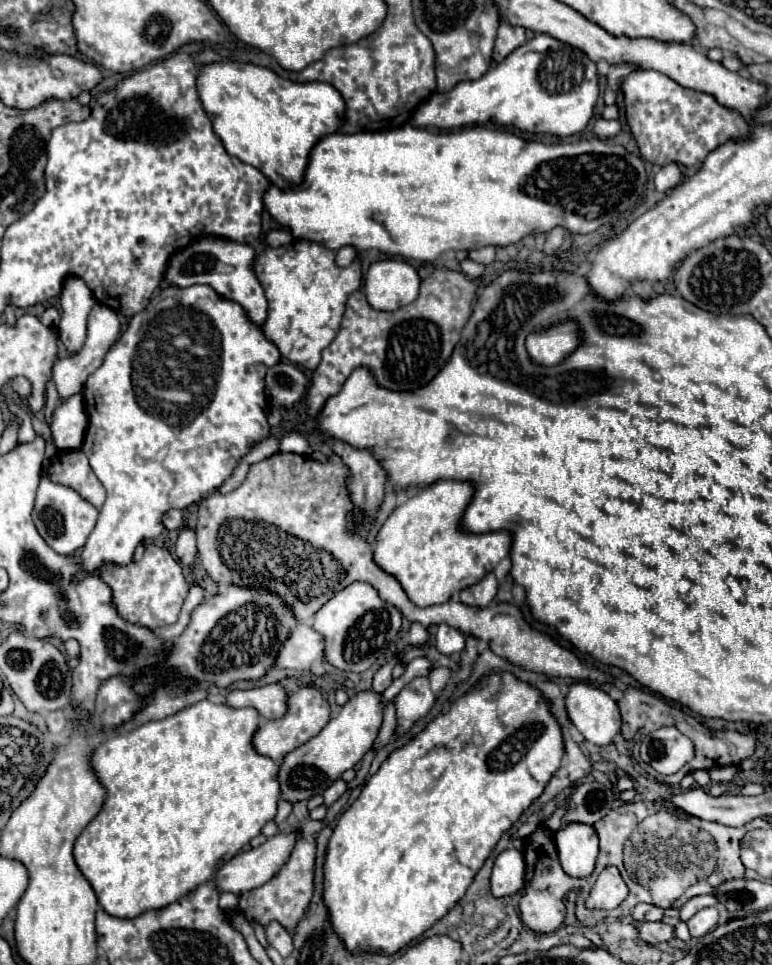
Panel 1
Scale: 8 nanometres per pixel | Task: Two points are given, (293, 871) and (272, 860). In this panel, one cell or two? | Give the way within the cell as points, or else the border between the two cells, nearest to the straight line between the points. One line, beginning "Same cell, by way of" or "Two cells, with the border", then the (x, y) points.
Two cells, with the border (239, 895), (239, 893), (259, 888), (268, 883), (286, 865), (292, 850), (294, 850), (294, 846), (301, 837)

